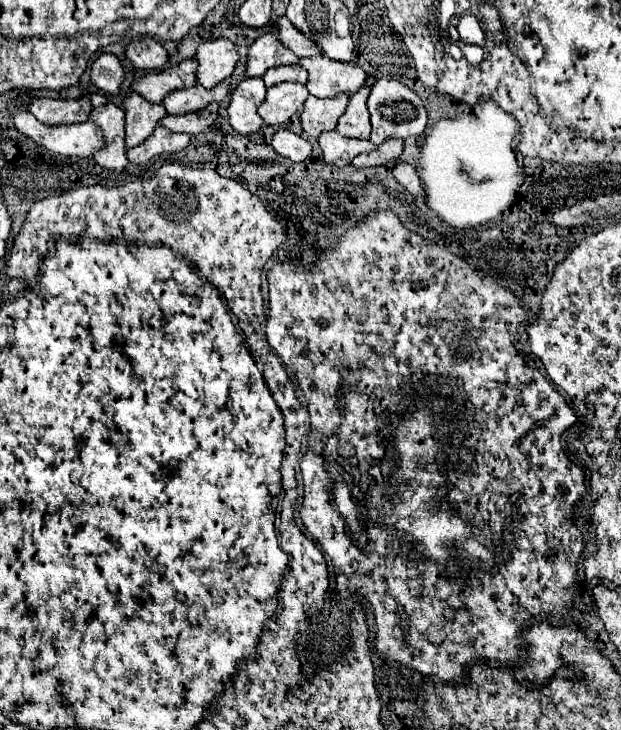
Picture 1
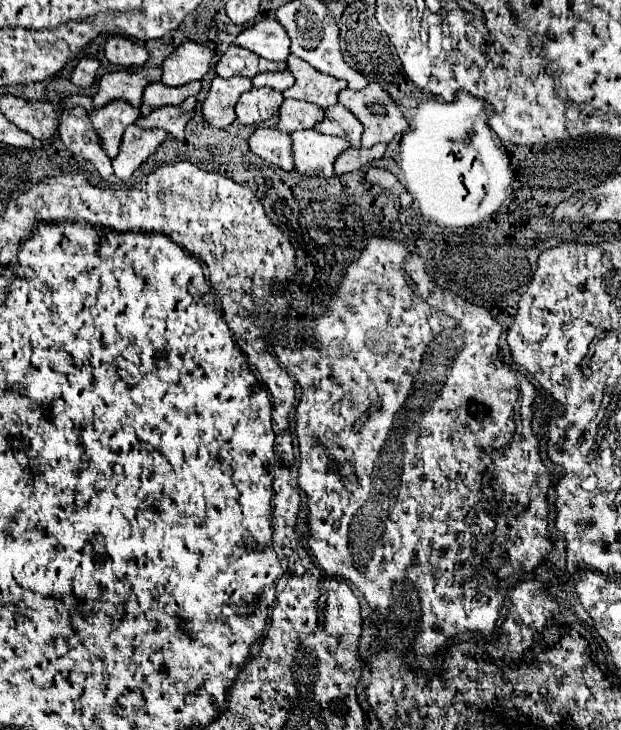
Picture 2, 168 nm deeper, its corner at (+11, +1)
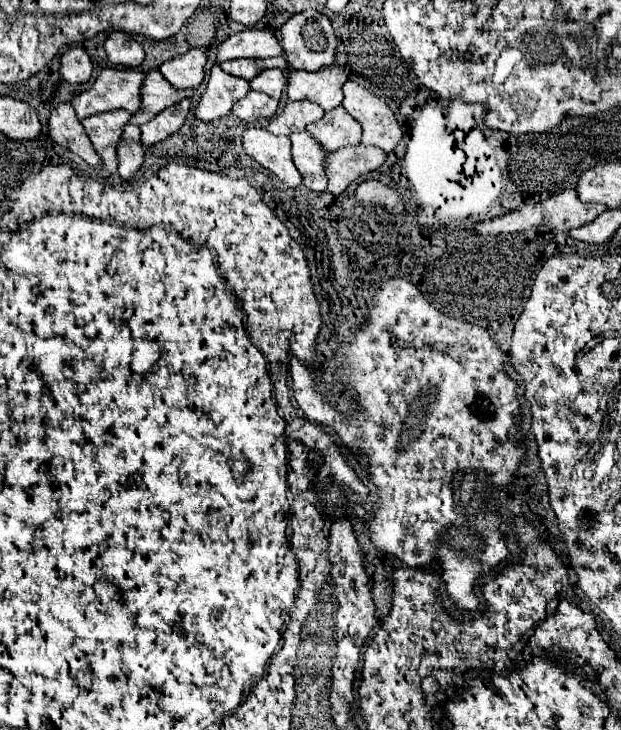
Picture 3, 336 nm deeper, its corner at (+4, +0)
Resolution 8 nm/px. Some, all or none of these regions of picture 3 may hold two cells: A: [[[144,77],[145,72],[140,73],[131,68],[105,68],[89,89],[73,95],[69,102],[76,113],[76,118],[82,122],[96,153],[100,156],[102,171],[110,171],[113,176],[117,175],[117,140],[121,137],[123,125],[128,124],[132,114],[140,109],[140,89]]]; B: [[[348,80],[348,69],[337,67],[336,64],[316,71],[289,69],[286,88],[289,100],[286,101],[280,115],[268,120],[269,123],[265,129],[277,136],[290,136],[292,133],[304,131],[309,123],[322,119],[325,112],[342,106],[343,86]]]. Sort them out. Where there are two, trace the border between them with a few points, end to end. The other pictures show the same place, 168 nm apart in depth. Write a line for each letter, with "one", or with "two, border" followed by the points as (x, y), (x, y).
A: two, border (131, 114), (122, 108), (117, 108), (85, 116), (82, 121)
B: two, border (289, 100), (309, 100), (325, 111)

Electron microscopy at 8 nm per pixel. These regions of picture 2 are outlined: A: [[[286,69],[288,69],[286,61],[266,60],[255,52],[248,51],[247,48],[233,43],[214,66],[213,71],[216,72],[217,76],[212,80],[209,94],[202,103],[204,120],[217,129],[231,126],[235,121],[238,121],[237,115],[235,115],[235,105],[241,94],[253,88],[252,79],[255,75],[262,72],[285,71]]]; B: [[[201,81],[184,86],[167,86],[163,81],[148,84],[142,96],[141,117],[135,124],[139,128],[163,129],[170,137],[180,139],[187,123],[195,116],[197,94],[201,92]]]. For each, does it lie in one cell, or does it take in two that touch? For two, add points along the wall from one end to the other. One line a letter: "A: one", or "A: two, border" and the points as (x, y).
A: two, border (217, 75), (225, 78), (241, 75), (251, 79)
B: two, border (194, 97), (189, 95), (177, 105), (157, 107), (141, 117)

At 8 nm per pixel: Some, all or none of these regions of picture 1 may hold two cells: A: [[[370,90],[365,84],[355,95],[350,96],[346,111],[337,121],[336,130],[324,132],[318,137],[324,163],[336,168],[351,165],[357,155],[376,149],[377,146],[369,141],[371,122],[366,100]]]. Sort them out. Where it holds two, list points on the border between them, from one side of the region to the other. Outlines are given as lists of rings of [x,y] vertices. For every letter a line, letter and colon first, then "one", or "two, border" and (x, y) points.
A: two, border (335, 130), (344, 136), (368, 140)

